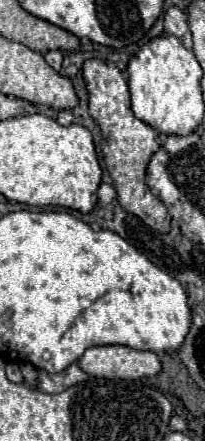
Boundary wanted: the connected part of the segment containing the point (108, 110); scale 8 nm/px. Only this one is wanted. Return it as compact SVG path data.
M99 58L87 60L83 64L83 78L87 84L87 92L89 92L89 114L101 126L101 134L103 134L101 154L113 178L113 186L117 190L121 208L141 218L151 230L167 234L171 226L171 216L165 204L159 198L155 198L149 186L145 184L147 164L151 156L161 148L159 134L149 124L135 118L131 110L131 102L129 102L127 80L123 78L123 72L113 62L99 60Z

